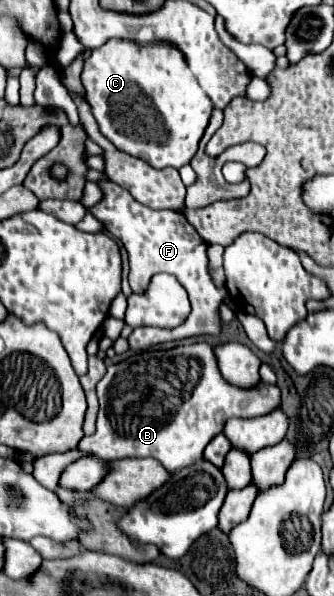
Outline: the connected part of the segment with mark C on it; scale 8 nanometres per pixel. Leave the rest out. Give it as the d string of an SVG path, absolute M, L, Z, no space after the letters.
M109 39L103 47L93 49L83 63L81 83L85 87L87 103L91 105L93 117L99 123L101 133L123 153L143 159L155 169L163 167L183 167L191 161L199 147L205 127L209 125L213 103L203 93L201 85L195 81L195 75L189 71L187 59L183 53L169 41L153 43L135 43L131 39Z

